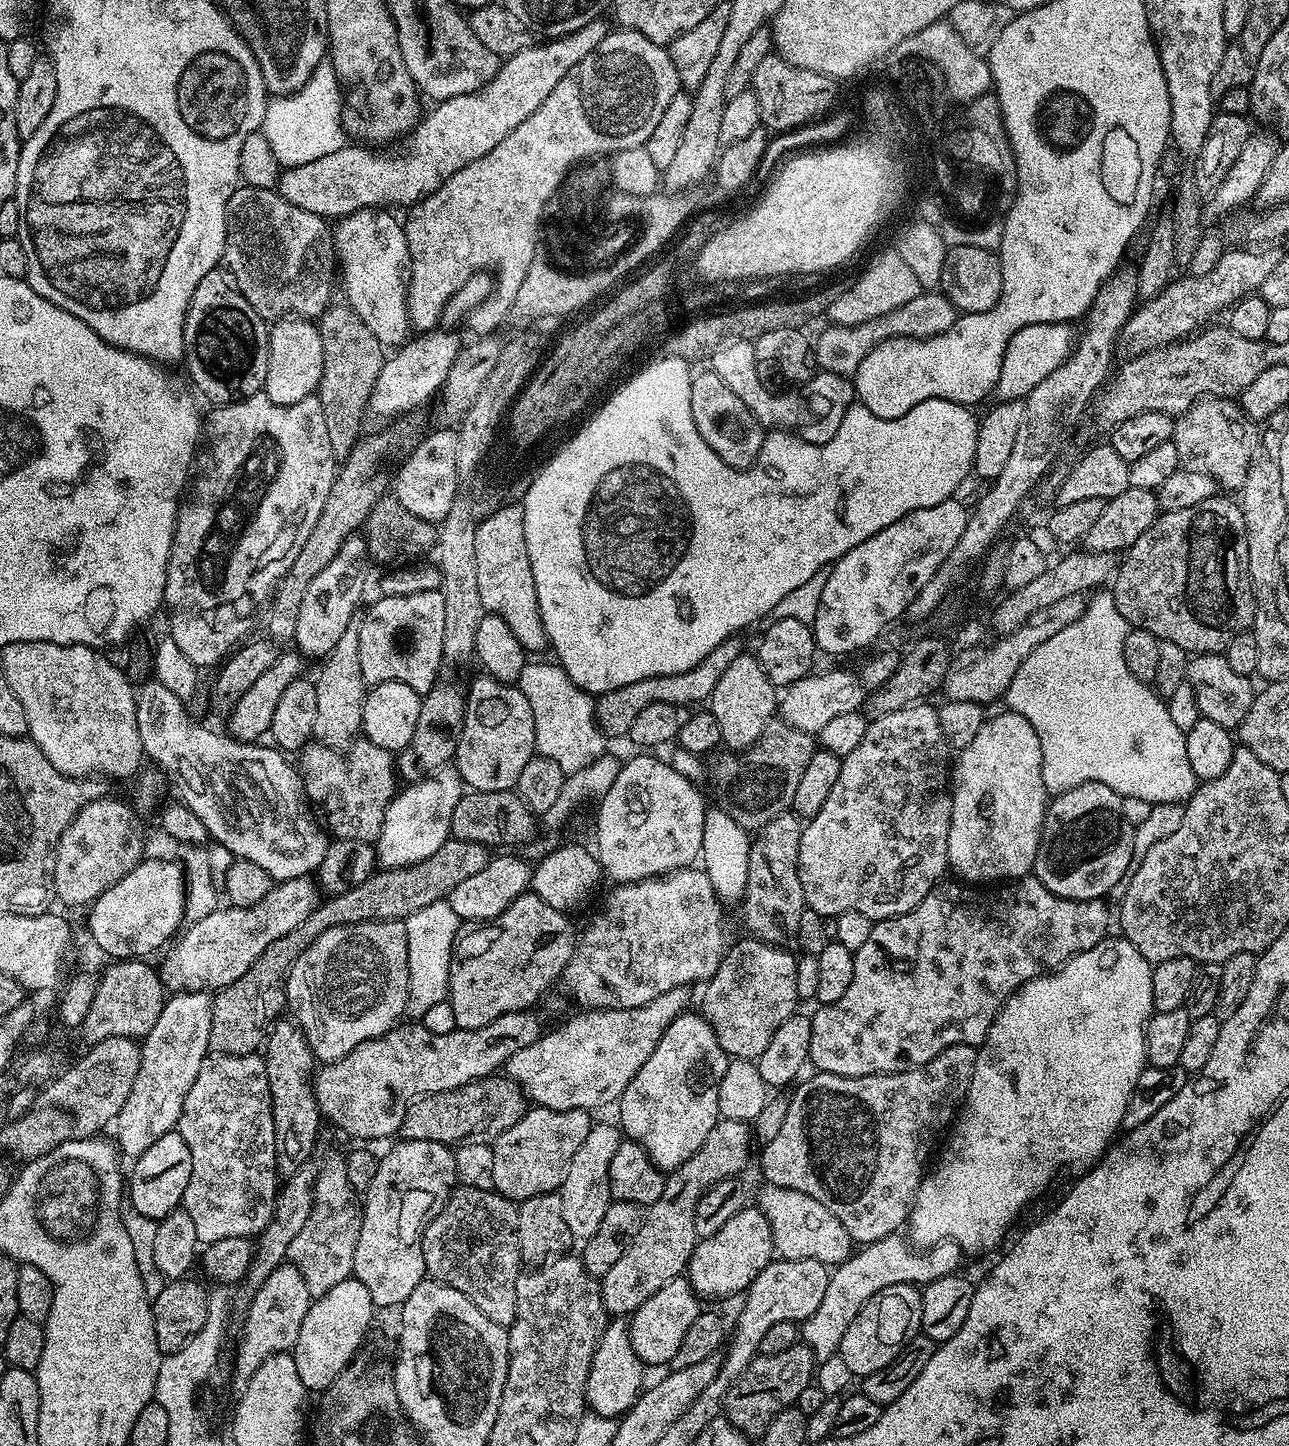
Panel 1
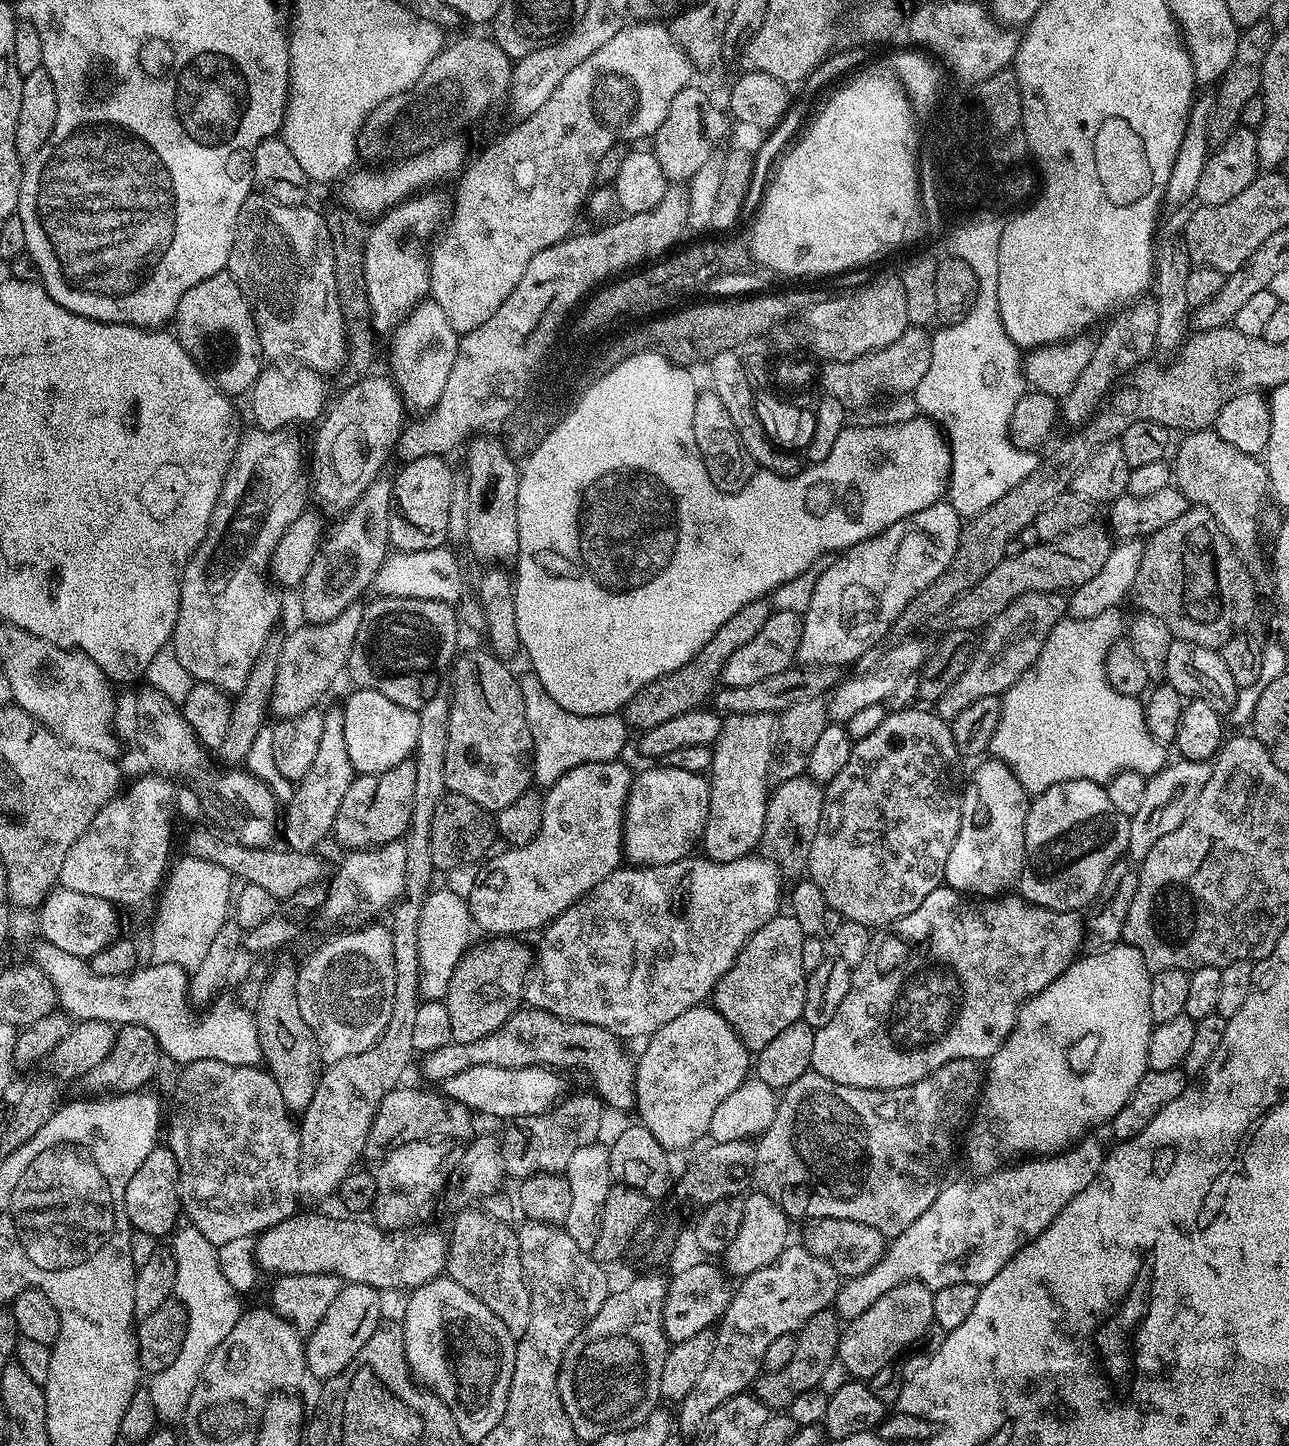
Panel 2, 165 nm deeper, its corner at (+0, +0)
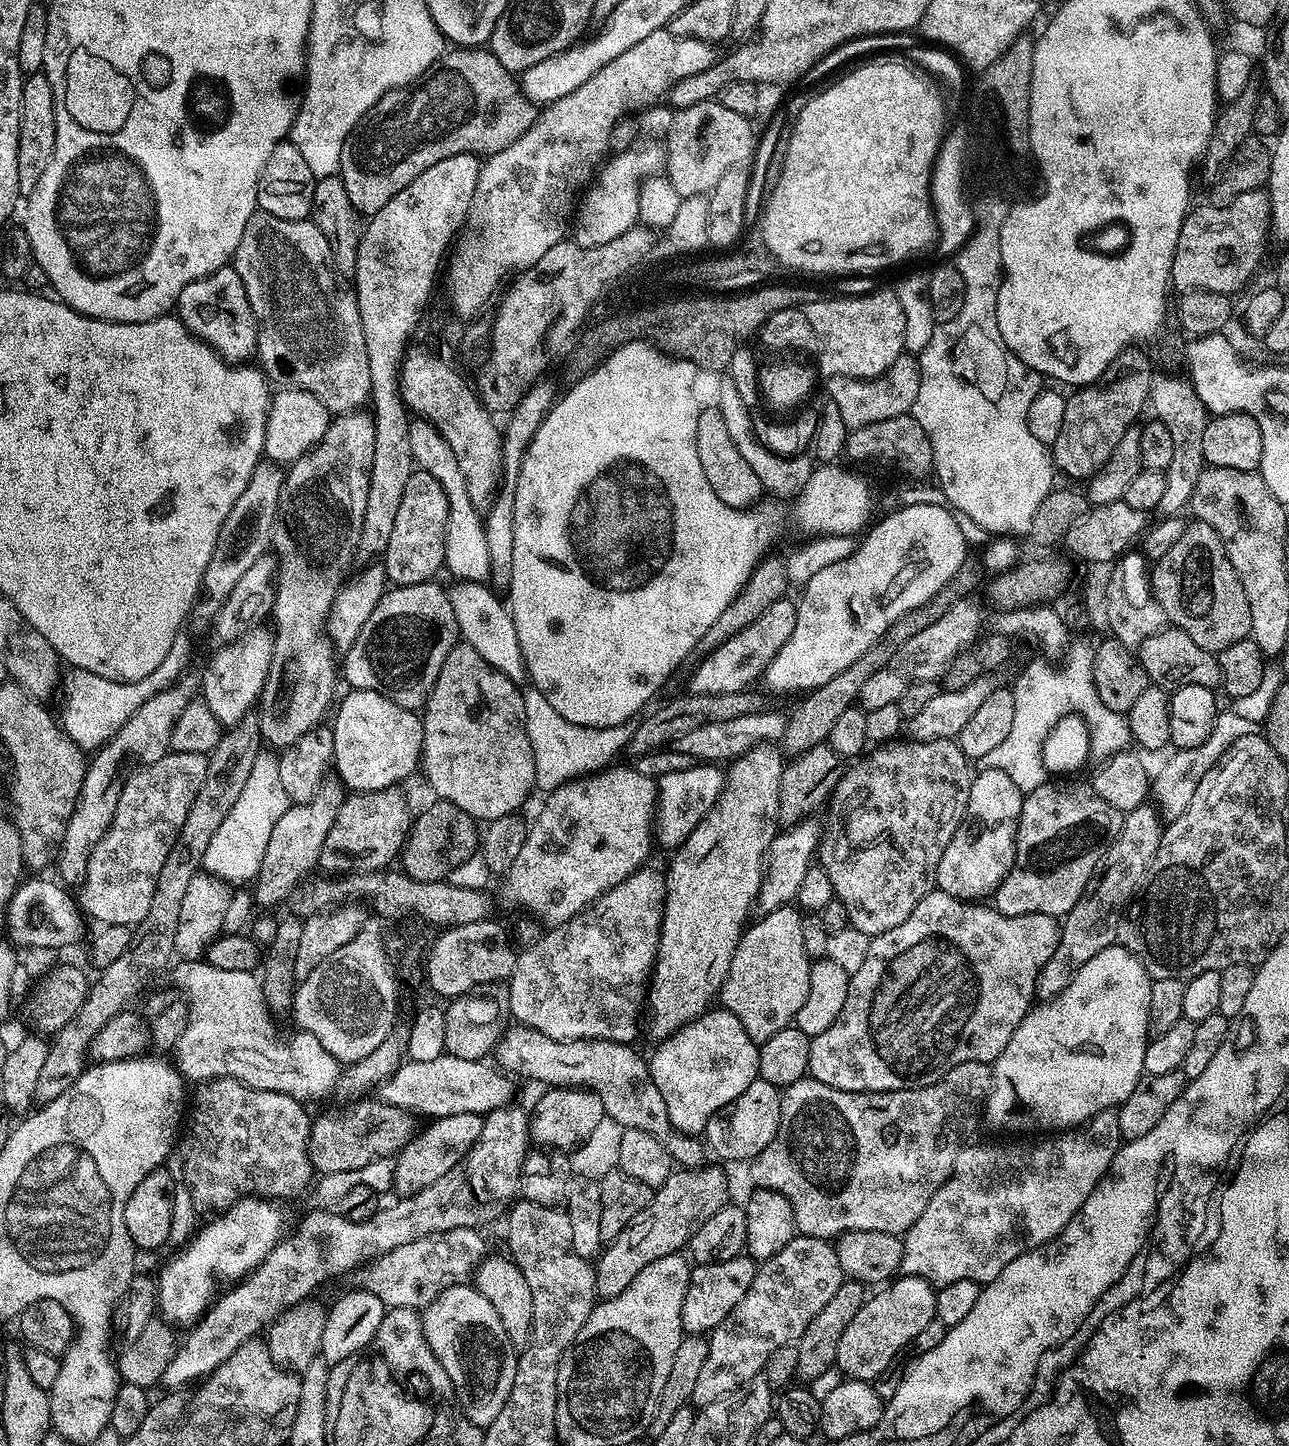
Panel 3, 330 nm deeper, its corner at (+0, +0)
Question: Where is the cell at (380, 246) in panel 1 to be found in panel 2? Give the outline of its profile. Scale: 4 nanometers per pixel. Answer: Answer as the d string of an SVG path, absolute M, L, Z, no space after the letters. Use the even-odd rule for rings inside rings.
M431 298L414 306L399 324L390 342L390 376L400 391L405 409L409 413L426 414L437 404L445 389L454 358L457 357L460 334L451 326L442 308Z

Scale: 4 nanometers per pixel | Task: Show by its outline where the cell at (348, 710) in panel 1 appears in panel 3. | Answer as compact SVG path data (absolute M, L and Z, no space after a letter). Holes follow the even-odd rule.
M328 782L314 794L314 798L310 798L310 802L292 804L278 819L254 879L254 900L259 907L260 904L264 907L261 909L272 910L284 899L285 903L313 875L312 867L315 869L320 862L322 842L326 842L326 834L330 834L330 826L334 826L334 818L338 818L338 810L345 799L345 789L339 783Z

